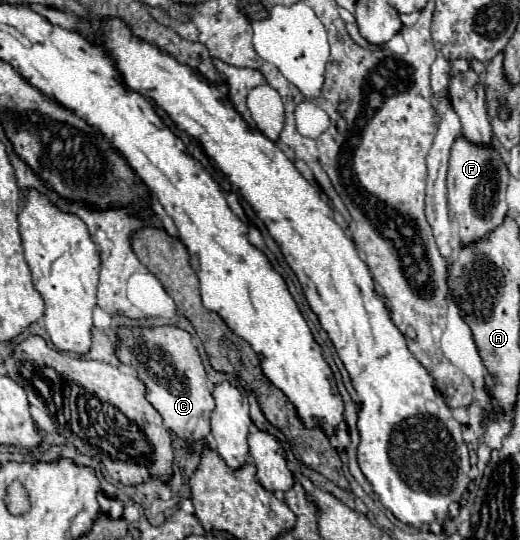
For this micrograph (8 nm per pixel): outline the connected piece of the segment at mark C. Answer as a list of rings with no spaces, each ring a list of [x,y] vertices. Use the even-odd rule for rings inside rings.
[[[160,326],[152,330],[126,330],[118,340],[118,358],[130,366],[148,388],[148,402],[164,418],[164,426],[178,438],[186,440],[188,450],[192,444],[204,440],[210,432],[210,414],[214,398],[200,360],[188,332],[174,326]]]

